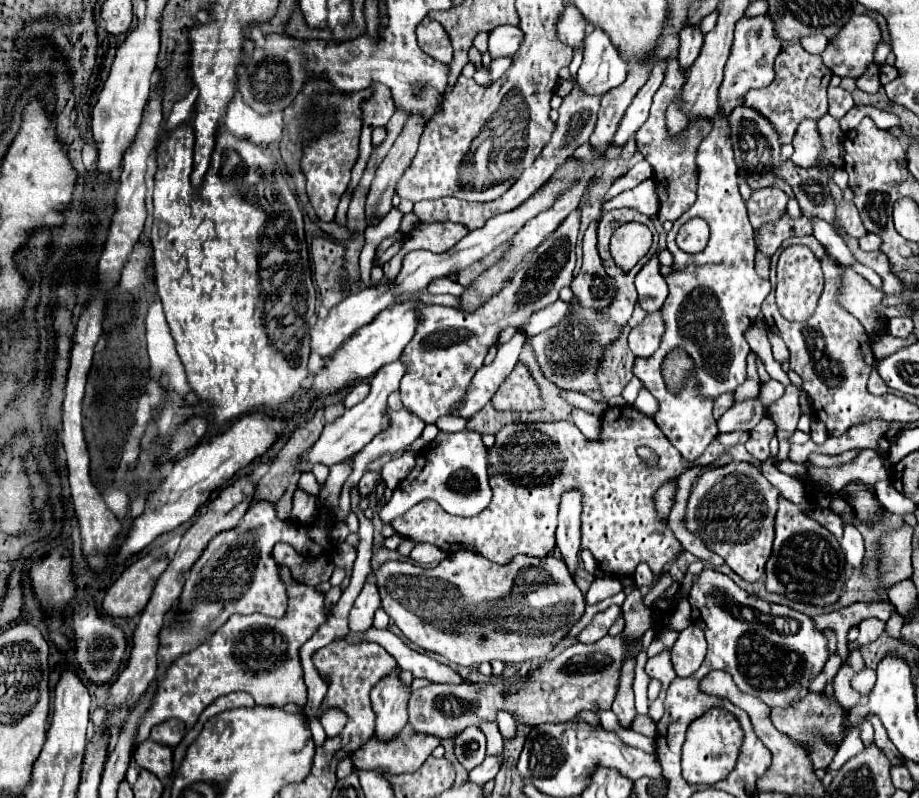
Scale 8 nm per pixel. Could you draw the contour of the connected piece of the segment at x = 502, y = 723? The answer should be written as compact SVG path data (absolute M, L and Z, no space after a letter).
M500 711L498 713L498 729L502 731L502 737L504 739L514 739L516 737L516 721L512 719L512 715L510 713L506 713L506 711Z

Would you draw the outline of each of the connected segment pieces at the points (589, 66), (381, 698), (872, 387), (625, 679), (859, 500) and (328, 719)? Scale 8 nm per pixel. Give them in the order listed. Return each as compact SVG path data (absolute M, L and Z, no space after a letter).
M594 29L584 41L584 61L576 81L590 95L602 95L626 81L630 61L622 59L616 45L602 29Z
M400 667L374 685L370 699L376 713L376 735L384 741L394 739L408 723L410 693L412 687L400 679Z
M874 363L874 371L872 371L872 375L870 375L870 381L868 381L868 391L870 391L872 395L886 395L886 393L892 393L890 387L884 385L882 377L876 375L876 363Z
M626 661L622 667L622 693L618 693L612 711L618 717L618 723L626 729L632 727L632 721L636 719L636 707L634 707L634 693L632 693L632 681L634 681L634 665L636 661Z
M848 483L846 489L854 495L854 507L862 521L878 521L882 517L878 499L866 491L862 483Z
M330 709L328 713L322 715L320 723L322 723L326 735L333 737L342 731L342 727L346 725L346 715L342 711L338 711L338 709Z

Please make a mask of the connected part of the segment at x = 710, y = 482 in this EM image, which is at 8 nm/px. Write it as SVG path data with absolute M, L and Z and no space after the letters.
M726 463L704 473L704 479L694 485L692 497L688 499L688 529L700 537L706 547L718 553L726 565L740 575L744 581L758 581L764 575L764 565L772 551L774 541L774 519L778 511L780 491L750 463Z

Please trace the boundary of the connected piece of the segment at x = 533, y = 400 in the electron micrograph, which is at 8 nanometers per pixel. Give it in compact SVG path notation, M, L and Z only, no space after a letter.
M520 363L492 397L492 405L502 411L534 411L540 409L542 403L538 387L534 385L528 369Z

